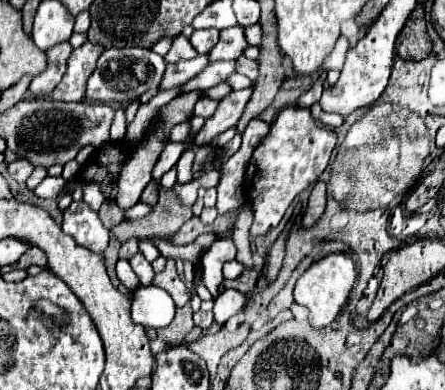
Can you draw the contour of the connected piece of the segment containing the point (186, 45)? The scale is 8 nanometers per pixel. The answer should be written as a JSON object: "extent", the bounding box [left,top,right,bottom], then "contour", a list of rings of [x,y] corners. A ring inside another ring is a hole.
{"extent":[164,34,198,64],"contour":[[[180,34],[180,36],[174,38],[174,44],[172,44],[170,52],[168,52],[164,58],[166,58],[166,62],[174,64],[174,62],[180,62],[180,60],[190,60],[190,58],[194,58],[194,56],[198,56],[196,48],[190,44],[188,38],[184,38],[184,36]]]}

